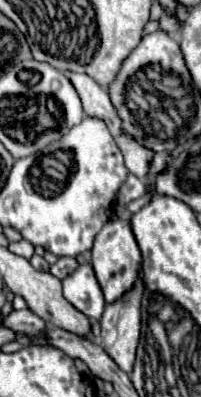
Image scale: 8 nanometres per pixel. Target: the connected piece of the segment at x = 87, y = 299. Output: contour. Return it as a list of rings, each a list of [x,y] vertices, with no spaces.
[[[90,264],[78,266],[72,274],[68,274],[68,278],[62,280],[62,286],[64,286],[64,298],[76,310],[80,310],[92,320],[98,320],[102,316],[106,302]]]

